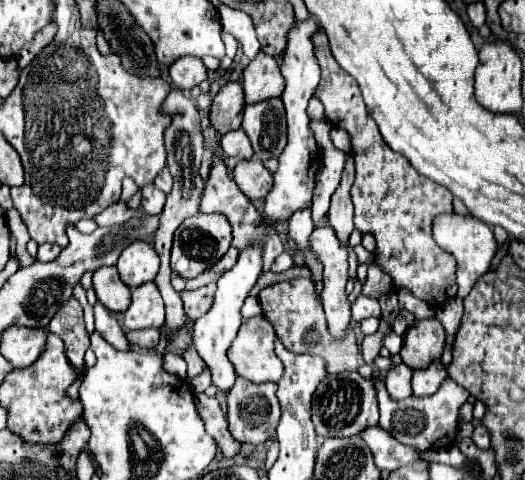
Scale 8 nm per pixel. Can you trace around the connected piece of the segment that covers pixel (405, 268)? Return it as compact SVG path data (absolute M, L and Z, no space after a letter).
M322 28L312 34L312 44L322 70L322 80L314 94L324 104L326 120L334 126L344 128L352 136L352 152L356 156L356 180L352 186L356 230L360 230L362 234L372 234L376 238L374 262L392 278L394 292L408 290L430 306L440 306L448 302L456 296L458 290L456 260L438 244L434 244L432 220L438 214L454 210L452 192L442 184L426 180L410 166L410 162L402 154L386 146L376 122L364 106L358 82L350 74L346 74L334 60Z

